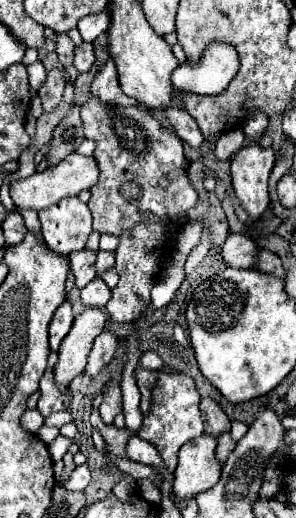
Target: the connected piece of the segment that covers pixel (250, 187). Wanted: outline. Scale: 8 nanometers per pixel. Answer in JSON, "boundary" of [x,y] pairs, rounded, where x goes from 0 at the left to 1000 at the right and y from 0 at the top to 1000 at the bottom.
{"boundary":[[[872,278],[858,282],[838,282],[838,286],[818,286],[791,309],[784,309],[784,320],[777,320],[777,332],[784,332],[784,363],[791,363],[791,375],[811,390],[811,398],[838,409],[845,421],[878,421],[892,413],[892,405],[905,402],[905,340],[912,340],[912,328],[926,324],[926,290],[919,286],[878,286]]]}

